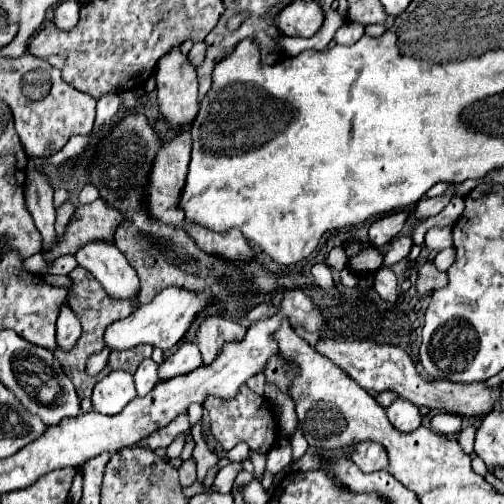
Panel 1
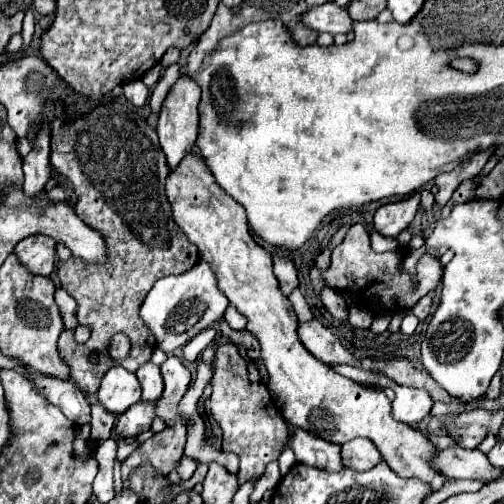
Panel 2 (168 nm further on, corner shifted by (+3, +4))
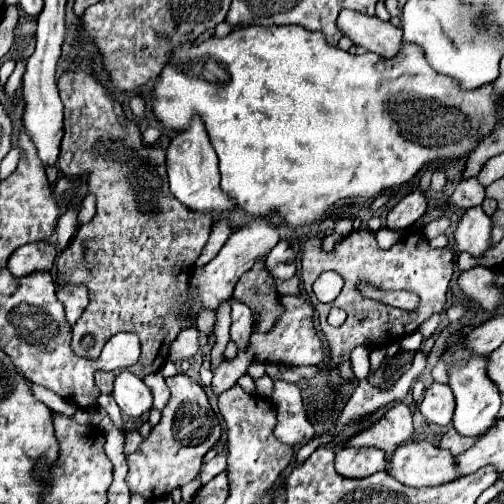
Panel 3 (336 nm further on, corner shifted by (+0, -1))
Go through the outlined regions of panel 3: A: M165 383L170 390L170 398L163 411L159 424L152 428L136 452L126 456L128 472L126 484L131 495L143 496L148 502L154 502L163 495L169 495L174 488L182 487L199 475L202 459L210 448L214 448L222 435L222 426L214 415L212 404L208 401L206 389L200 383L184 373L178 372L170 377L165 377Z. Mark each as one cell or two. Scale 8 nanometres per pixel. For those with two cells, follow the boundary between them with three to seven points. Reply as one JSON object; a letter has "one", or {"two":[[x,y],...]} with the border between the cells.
{"A":"one"}

